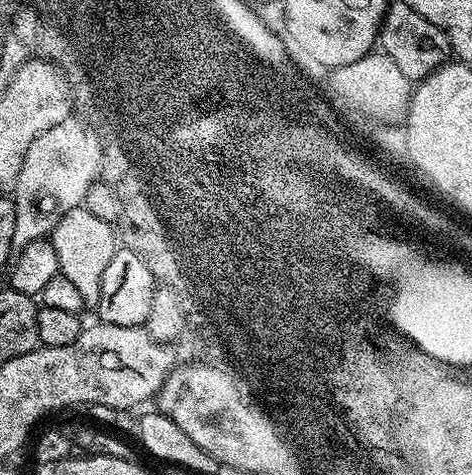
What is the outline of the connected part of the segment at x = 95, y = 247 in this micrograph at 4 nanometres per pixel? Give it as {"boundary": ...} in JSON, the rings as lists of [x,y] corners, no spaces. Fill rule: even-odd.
{"boundary":[[[85,206],[68,212],[54,227],[52,242],[56,249],[58,270],[64,277],[68,277],[68,281],[72,281],[72,285],[76,285],[83,304],[97,305],[100,301],[100,277],[104,277],[104,269],[108,269],[108,261],[112,261],[114,256],[114,237],[115,228],[100,221],[100,217],[92,217]]]}

